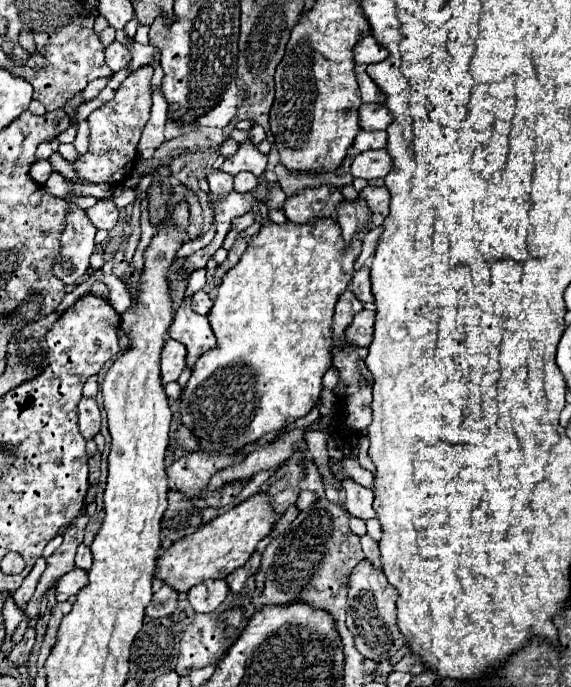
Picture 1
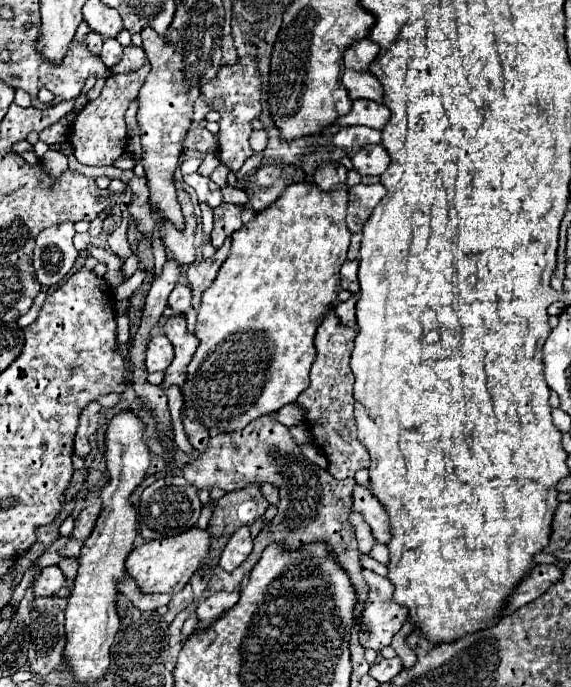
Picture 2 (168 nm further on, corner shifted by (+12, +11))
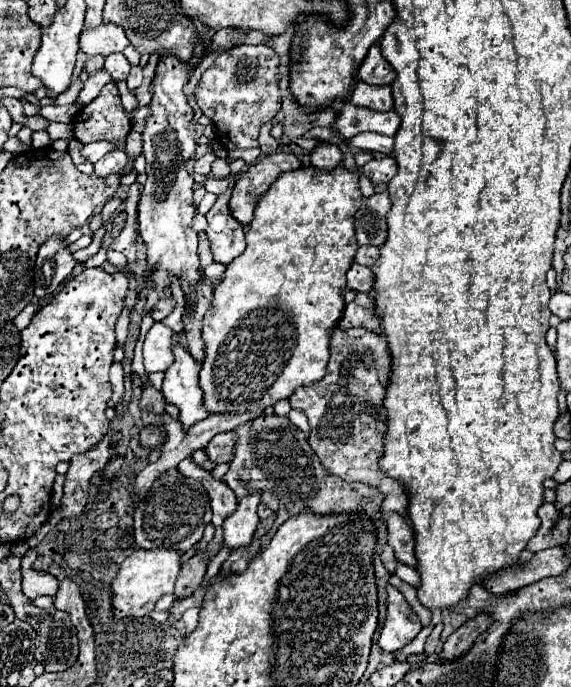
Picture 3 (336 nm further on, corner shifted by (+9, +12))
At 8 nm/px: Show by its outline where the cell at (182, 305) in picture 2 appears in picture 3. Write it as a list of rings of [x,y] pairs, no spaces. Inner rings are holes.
[[[165,296],[165,298],[161,298],[161,300],[153,306],[153,310],[151,310],[151,318],[153,318],[155,322],[161,322],[165,316],[171,314],[173,308],[175,308],[175,300],[173,300],[171,296]]]

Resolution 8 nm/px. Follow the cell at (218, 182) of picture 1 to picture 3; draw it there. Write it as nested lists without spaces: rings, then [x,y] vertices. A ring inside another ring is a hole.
[[[207,152],[205,156],[197,158],[197,160],[195,160],[195,172],[197,172],[197,174],[209,174],[209,172],[211,172],[211,162],[213,162],[215,158],[217,158],[217,156],[215,156],[213,152]]]

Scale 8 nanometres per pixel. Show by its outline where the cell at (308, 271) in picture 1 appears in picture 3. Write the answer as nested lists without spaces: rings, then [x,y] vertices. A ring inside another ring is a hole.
[[[301,166],[299,170],[291,170],[285,172],[283,176],[279,176],[273,186],[259,196],[257,204],[255,204],[255,216],[253,222],[249,224],[247,230],[247,248],[241,256],[237,256],[225,270],[225,280],[215,286],[215,296],[213,296],[213,304],[207,312],[207,316],[203,318],[203,340],[207,344],[207,360],[201,366],[199,372],[199,384],[203,390],[203,402],[205,408],[211,414],[219,414],[219,412],[255,412],[259,408],[265,406],[275,406],[279,400],[289,398],[297,388],[305,386],[305,384],[315,384],[325,376],[325,368],[329,362],[329,338],[341,318],[341,312],[345,308],[345,300],[343,300],[343,290],[347,290],[347,270],[353,264],[355,252],[359,248],[357,240],[355,240],[355,212],[359,210],[363,200],[363,194],[359,190],[359,172],[357,170],[347,170],[345,166],[335,166],[333,170],[317,170],[313,166]]]

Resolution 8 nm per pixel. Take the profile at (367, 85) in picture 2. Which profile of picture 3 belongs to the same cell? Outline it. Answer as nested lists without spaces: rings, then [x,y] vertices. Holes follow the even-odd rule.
[[[357,82],[355,90],[353,90],[353,96],[351,96],[351,104],[363,106],[363,108],[371,108],[375,112],[393,110],[391,88],[375,88],[375,86]]]

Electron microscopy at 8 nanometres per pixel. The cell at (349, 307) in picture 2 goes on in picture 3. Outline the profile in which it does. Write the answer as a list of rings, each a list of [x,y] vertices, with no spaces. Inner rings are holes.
[[[357,294],[355,300],[345,306],[345,312],[339,320],[341,330],[349,330],[357,326],[373,332],[377,332],[381,326],[379,314],[375,312],[375,300],[369,294]]]

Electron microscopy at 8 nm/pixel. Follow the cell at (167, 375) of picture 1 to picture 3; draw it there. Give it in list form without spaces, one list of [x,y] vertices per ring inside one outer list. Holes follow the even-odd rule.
[[[155,322],[143,340],[143,364],[147,372],[165,372],[173,364],[173,330]]]

